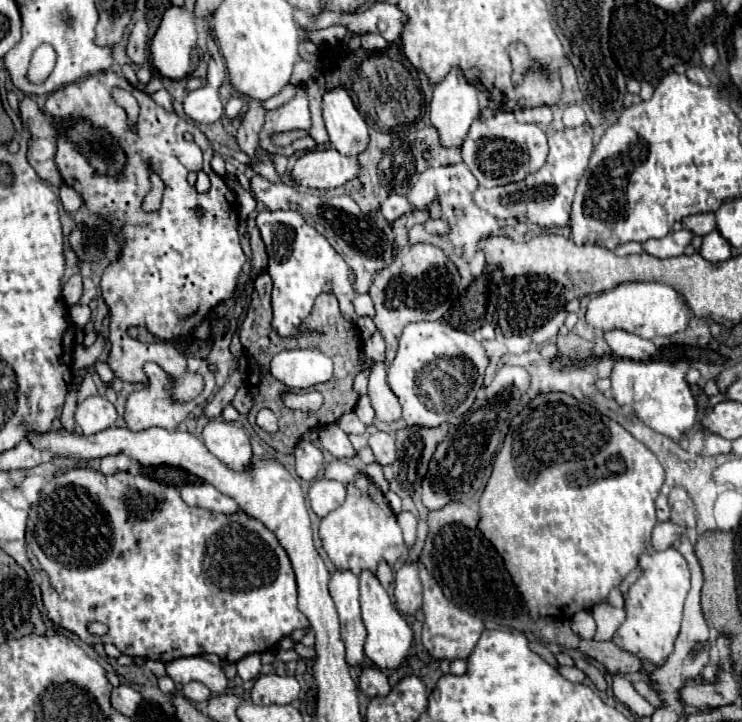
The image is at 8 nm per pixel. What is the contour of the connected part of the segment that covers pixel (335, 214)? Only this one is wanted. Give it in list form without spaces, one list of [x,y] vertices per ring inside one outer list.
[[[254,175],[250,179],[250,191],[254,193],[256,199],[260,199],[266,205],[268,211],[278,211],[278,209],[298,211],[318,233],[322,233],[330,241],[330,245],[342,255],[342,259],[354,269],[354,273],[356,273],[356,291],[360,291],[360,293],[368,293],[374,273],[388,267],[388,263],[396,255],[394,243],[374,223],[372,217],[368,217],[366,213],[360,211],[356,201],[350,199],[348,195],[326,197],[326,195],[306,193],[306,191],[298,191],[296,187],[290,187],[290,185],[270,183],[260,175]]]

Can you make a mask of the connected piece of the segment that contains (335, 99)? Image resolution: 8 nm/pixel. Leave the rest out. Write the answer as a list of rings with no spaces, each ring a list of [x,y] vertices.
[[[342,85],[324,93],[322,115],[330,143],[338,153],[360,155],[366,149],[370,141],[368,125]]]

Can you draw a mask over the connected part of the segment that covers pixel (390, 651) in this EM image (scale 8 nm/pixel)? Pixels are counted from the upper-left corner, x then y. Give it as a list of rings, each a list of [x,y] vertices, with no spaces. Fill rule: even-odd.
[[[362,571],[360,573],[360,609],[362,609],[362,621],[366,627],[366,643],[364,643],[364,653],[366,657],[378,665],[380,669],[396,669],[400,667],[410,651],[410,643],[412,643],[412,629],[406,623],[406,619],[398,613],[398,609],[394,607],[390,595],[386,593],[386,589],[380,585],[376,573],[372,571]]]

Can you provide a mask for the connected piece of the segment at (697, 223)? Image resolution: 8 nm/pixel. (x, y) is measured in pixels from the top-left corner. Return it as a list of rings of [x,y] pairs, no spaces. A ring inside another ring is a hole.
[[[700,213],[700,215],[688,215],[682,219],[682,227],[690,229],[696,235],[708,235],[716,227],[714,213]]]

